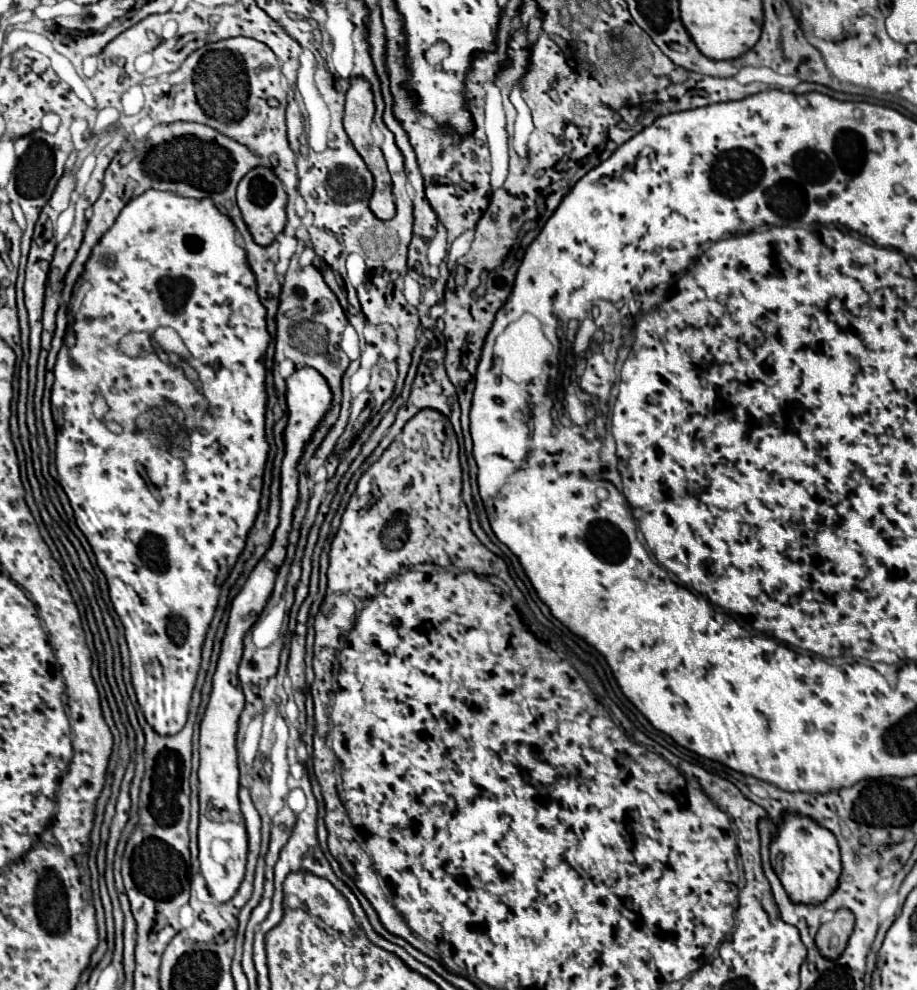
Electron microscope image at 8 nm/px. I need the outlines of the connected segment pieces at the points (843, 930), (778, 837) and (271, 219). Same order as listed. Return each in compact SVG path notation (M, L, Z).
M847 910L835 912L835 918L831 922L821 924L817 938L815 938L815 944L821 956L827 960L839 960L843 950L847 948L853 926L855 926L855 918Z
M787 816L783 820L783 828L779 828L771 842L771 864L789 900L795 904L821 904L839 886L841 856L835 836L813 820L803 820L803 816Z
M253 168L243 176L243 180L237 186L237 206L241 210L241 216L259 246L269 246L285 228L285 204L287 204L287 194L283 190L283 184L279 178L269 170L269 168Z

